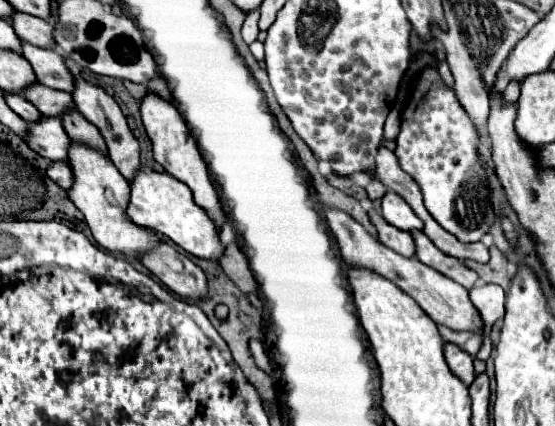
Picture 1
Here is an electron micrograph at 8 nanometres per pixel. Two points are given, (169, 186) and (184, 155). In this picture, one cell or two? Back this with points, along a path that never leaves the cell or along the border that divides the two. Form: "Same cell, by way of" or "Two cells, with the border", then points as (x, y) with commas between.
Two cells, with the border (165, 172), (180, 179), (189, 186), (193, 201), (201, 209), (205, 210), (205, 213), (213, 221), (219, 232)

